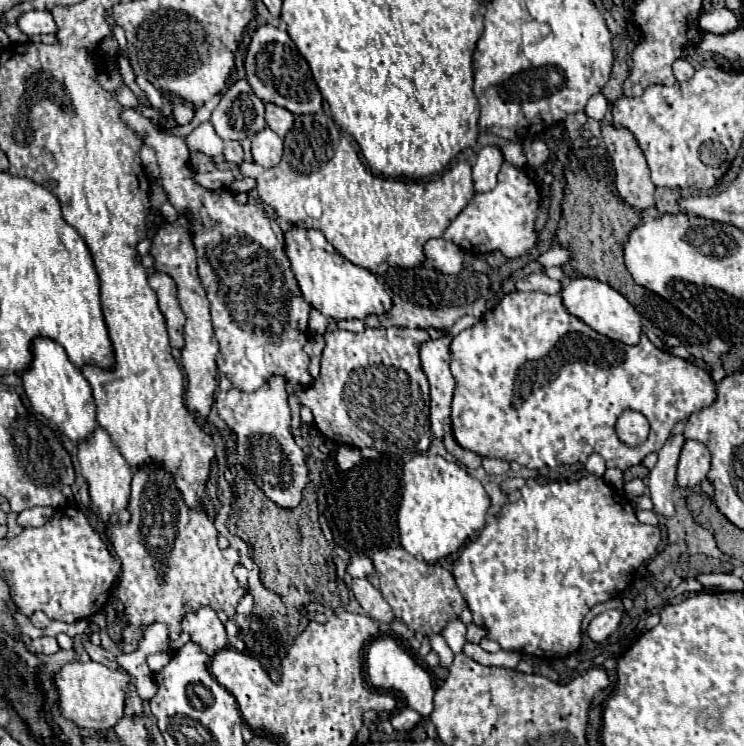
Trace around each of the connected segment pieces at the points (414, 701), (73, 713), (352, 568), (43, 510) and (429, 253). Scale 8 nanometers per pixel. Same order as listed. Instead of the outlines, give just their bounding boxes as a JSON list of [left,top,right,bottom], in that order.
[[366,635,434,717],[54,661,134,729],[346,557,374,577],[18,507,54,527],[424,237,464,275]]

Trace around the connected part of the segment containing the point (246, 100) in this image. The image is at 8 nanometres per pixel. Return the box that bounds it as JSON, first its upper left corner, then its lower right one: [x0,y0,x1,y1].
[210,79,266,141]

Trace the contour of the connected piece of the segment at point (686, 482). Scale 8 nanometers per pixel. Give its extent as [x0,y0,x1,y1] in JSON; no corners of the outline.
[676,441,710,489]

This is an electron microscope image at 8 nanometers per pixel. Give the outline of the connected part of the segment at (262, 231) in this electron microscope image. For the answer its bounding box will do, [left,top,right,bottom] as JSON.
[120,107,314,393]

